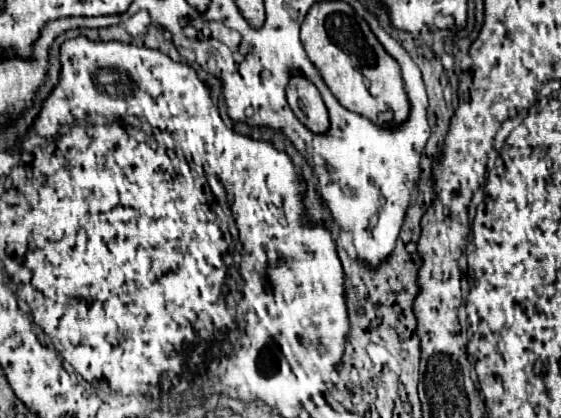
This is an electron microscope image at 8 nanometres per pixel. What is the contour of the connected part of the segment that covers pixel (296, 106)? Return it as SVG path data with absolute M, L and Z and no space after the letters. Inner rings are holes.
M293 74L289 88L287 88L287 100L293 110L293 114L299 118L299 122L309 128L315 134L323 134L329 130L329 114L327 108L313 84L305 80L301 74Z

